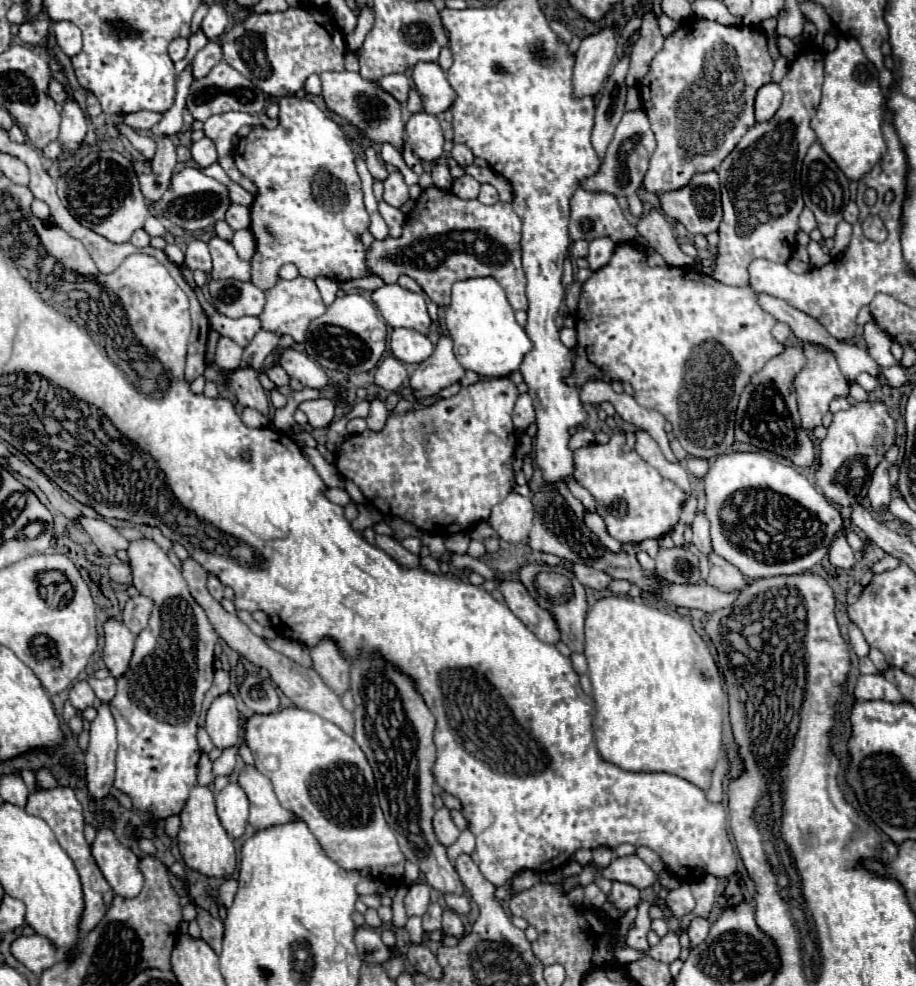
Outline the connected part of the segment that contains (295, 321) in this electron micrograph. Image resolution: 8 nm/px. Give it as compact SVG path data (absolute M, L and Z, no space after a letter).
M296 277L292 281L282 279L264 293L266 293L266 307L260 315L262 327L278 335L290 335L296 343L304 343L304 335L306 335L310 321L320 317L326 311L314 279L306 279L306 277Z

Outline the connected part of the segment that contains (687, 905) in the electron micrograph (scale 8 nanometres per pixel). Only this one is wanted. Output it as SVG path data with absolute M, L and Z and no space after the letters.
M682 883L676 889L672 889L666 897L666 905L670 907L670 911L676 919L682 919L684 915L688 915L696 905L694 897L692 897L692 891L690 891L690 885Z

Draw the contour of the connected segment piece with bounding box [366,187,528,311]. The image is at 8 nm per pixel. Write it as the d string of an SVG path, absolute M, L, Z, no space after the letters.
M438 187L424 189L400 237L374 241L366 249L368 275L380 277L384 283L396 283L400 275L412 277L432 303L450 305L452 283L468 277L492 275L504 287L514 311L526 309L526 277L520 263L520 227L522 221L510 203L482 205L478 199L460 199Z

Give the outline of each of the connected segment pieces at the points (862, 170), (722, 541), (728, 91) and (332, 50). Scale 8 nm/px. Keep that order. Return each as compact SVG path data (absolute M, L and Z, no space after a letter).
M840 37L838 47L824 59L824 83L822 101L812 119L812 129L822 149L842 167L848 179L860 179L866 175L884 155L886 143L882 137L882 113L884 93L878 83L878 71L864 55L860 43L852 37Z
M766 450L716 457L704 477L714 553L736 565L748 579L796 575L820 563L842 527L842 517L803 475L812 471L813 466L803 470Z
M686 17L680 27L664 39L662 51L654 55L650 71L642 79L640 103L646 111L652 131L656 135L656 151L650 157L650 167L644 177L644 187L650 193L670 191L684 187L694 173L706 173L716 169L728 153L738 145L742 135L756 123L754 119L754 97L756 91L770 83L774 59L768 51L766 35L760 27L732 25L724 27L716 21Z
M288 7L282 13L254 13L242 25L234 25L224 33L220 43L226 63L272 97L294 95L304 87L310 73L344 71L348 51L346 37L330 15L324 9L312 7Z

